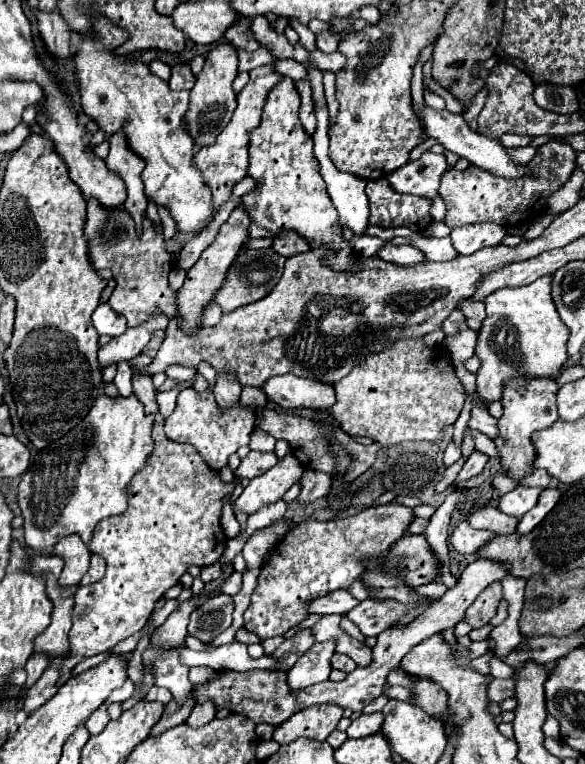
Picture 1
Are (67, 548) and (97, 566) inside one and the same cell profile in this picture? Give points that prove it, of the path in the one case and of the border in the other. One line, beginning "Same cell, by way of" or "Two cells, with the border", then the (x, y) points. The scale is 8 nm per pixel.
Two cells, with the border (80, 584), (82, 577), (84, 577), (84, 575), (88, 572), (91, 554)

